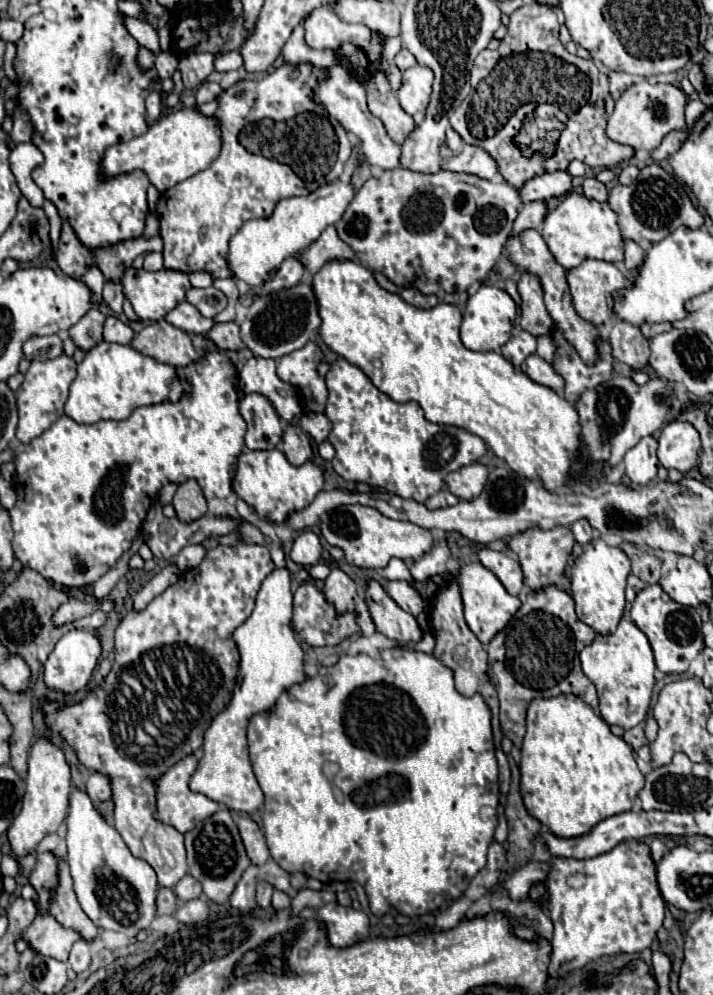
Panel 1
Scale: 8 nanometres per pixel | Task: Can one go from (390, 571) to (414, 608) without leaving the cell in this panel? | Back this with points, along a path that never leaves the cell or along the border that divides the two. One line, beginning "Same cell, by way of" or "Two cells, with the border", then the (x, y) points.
Two cells, with the border (387, 582), (395, 580), (406, 580), (407, 582), (410, 582), (419, 591), (420, 595), (423, 596)

